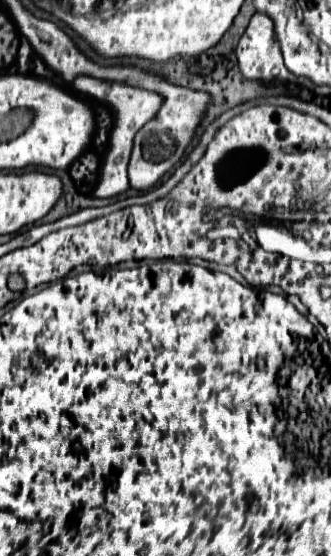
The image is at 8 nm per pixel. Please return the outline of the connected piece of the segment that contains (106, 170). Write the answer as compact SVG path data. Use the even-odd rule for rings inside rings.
M76 77L74 81L74 89L82 95L88 95L88 97L94 97L96 101L100 103L106 103L114 115L114 127L110 131L110 139L108 139L108 151L104 155L104 161L100 165L100 179L96 183L94 190L94 196L100 199L116 197L120 193L124 193L130 185L128 185L128 173L126 173L126 167L128 167L128 159L130 159L130 151L132 151L132 141L134 141L134 135L138 133L138 129L142 125L146 125L154 115L156 111L160 109L162 105L162 97L158 93L152 93L152 91L144 91L144 89L138 89L138 87L128 87L128 85L122 85L122 83L110 83L110 81L96 81L94 77Z

